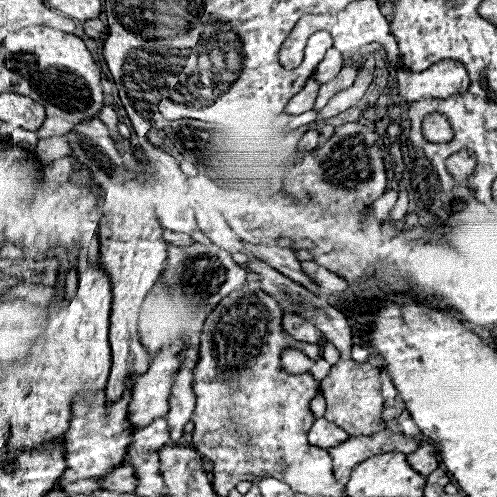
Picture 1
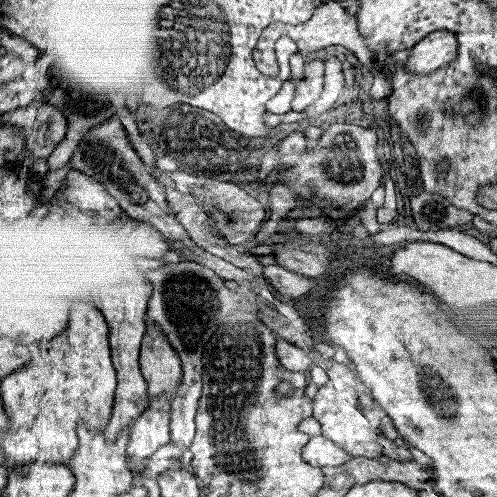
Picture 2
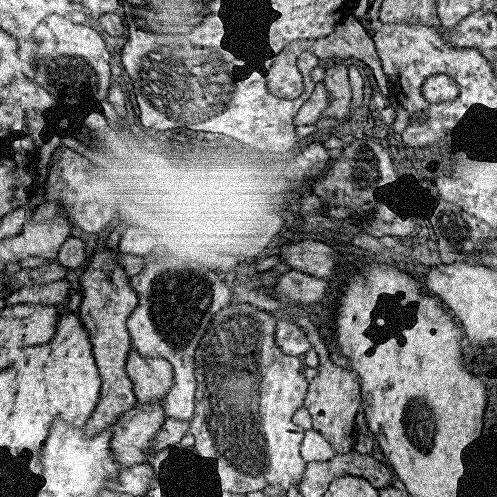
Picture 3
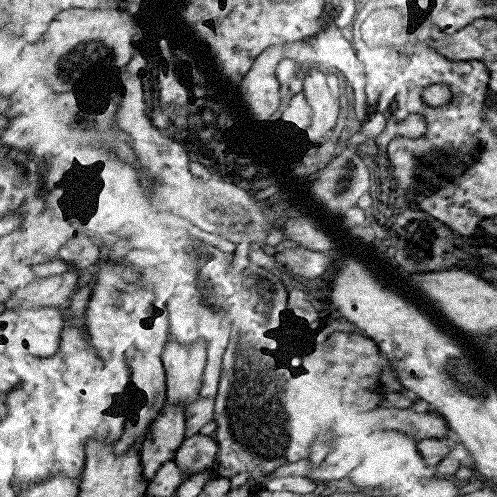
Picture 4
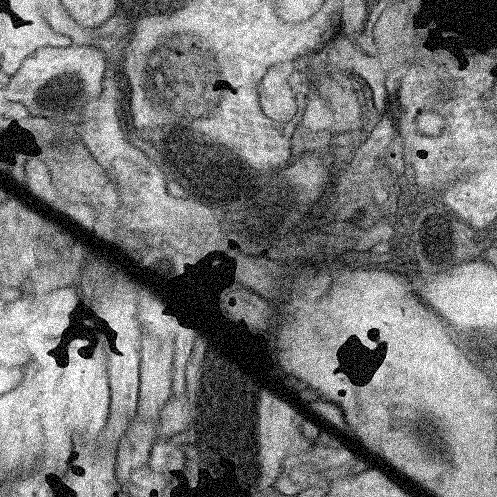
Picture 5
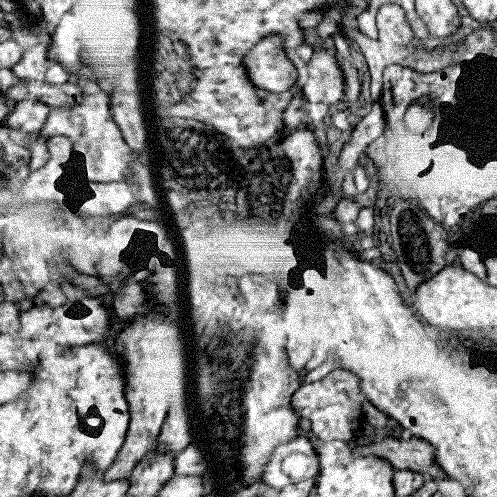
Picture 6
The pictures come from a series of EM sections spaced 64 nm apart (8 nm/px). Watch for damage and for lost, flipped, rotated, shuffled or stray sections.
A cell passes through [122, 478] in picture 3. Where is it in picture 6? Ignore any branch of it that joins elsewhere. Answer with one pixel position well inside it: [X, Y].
[181, 495]

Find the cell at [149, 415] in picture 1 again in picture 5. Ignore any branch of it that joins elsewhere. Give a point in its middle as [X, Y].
[134, 452]

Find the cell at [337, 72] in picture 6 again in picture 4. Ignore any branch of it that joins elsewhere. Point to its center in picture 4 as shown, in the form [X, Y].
[297, 117]

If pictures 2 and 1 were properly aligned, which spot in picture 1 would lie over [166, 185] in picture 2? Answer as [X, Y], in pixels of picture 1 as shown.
[174, 161]

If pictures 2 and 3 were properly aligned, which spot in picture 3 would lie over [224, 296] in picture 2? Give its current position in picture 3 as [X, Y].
[216, 296]

